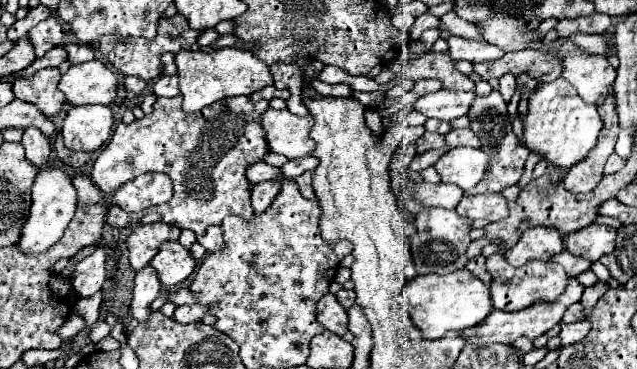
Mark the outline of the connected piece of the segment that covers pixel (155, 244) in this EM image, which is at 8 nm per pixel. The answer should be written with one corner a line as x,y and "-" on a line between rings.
151,223
151,225
137,225
127,239
129,249
129,265
133,271
141,271
151,263
157,255
159,245
165,241
177,241
179,229
165,223

